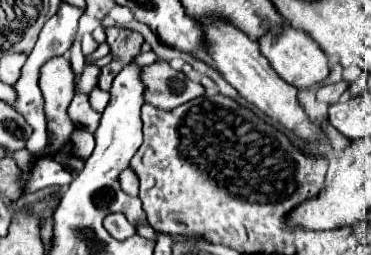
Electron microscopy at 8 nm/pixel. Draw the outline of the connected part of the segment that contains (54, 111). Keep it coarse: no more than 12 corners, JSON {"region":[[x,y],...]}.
{"region":[[50,58],[38,84],[46,102],[46,156],[76,128],[66,112],[74,96],[70,60]]}

